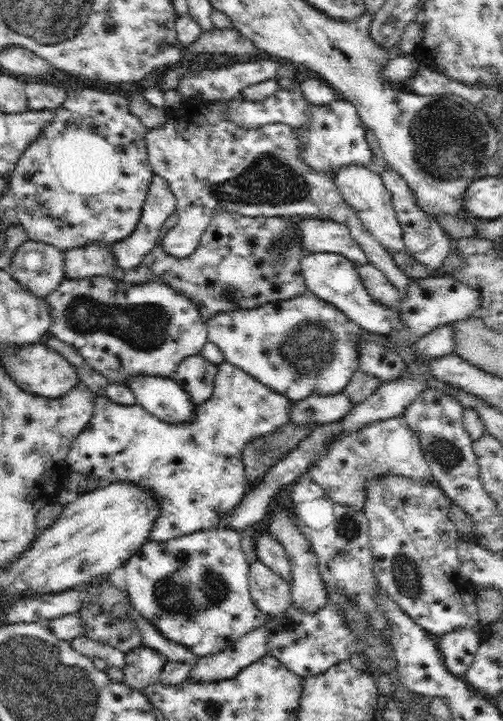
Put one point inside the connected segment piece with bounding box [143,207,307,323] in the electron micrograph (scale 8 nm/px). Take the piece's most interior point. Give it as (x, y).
(241, 262)

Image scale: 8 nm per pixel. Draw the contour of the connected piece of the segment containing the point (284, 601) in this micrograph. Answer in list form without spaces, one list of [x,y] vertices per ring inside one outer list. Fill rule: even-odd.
[[[258,560],[251,564],[248,580],[252,601],[266,615],[279,616],[291,608],[290,583],[263,562]]]

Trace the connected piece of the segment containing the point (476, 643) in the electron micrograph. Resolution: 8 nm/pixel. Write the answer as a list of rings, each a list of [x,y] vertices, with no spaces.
[[[477,626],[460,628],[460,630],[452,630],[440,638],[438,648],[444,665],[451,674],[456,677],[466,675],[482,642],[482,631]]]

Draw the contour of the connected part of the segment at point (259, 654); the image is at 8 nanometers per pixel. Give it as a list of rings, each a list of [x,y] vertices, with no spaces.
[[[260,626],[223,651],[200,657],[194,665],[188,680],[194,682],[214,682],[230,680],[246,666],[250,666],[268,653],[267,627]]]

